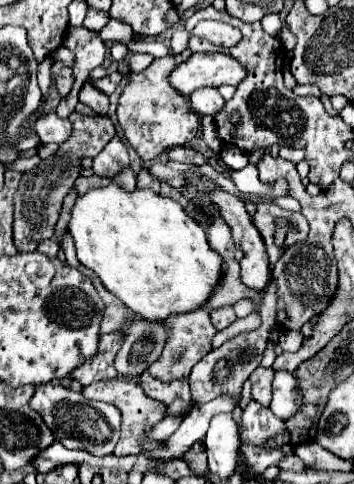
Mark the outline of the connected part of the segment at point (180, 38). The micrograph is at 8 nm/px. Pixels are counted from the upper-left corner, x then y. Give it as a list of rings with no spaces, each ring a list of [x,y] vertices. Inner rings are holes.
[[[177,24],[173,30],[173,36],[171,36],[171,50],[173,50],[173,54],[181,54],[185,48],[187,48],[187,32],[181,24]]]

